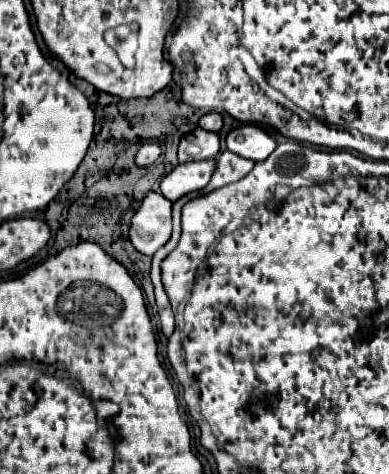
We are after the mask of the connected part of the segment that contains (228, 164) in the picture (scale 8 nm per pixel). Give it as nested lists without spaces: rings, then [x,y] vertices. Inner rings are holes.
[[[229,151],[221,153],[217,157],[217,165],[215,165],[215,171],[213,171],[213,177],[211,177],[209,185],[203,191],[199,191],[199,195],[243,179],[253,169],[253,165],[255,165],[253,161],[247,161],[247,159],[243,159],[243,157],[235,155],[235,153],[229,153]]]

